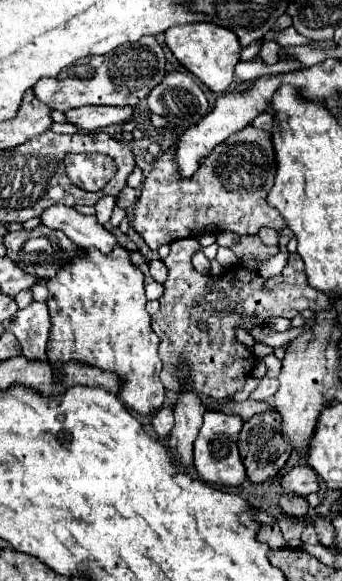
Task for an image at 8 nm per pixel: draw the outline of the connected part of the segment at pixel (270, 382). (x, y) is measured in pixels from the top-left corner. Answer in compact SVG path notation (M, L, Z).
M263 377L261 383L257 385L257 389L249 395L251 399L257 399L257 401L267 401L269 397L273 397L279 389L279 381L277 379L269 379L269 377Z

